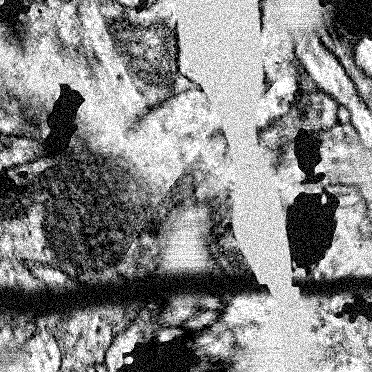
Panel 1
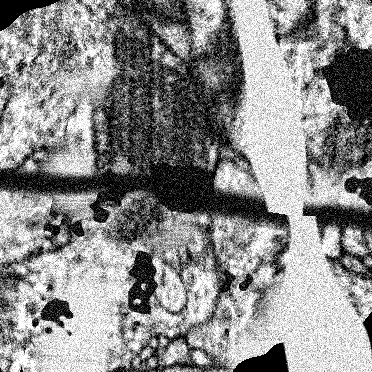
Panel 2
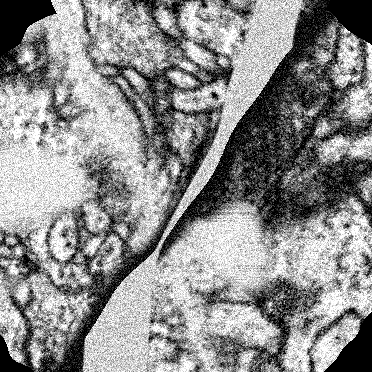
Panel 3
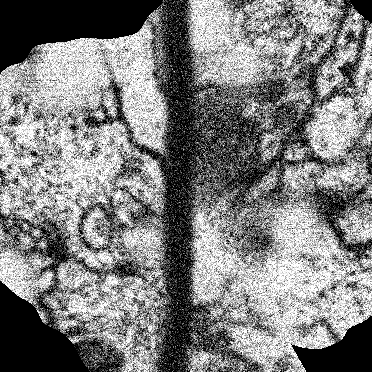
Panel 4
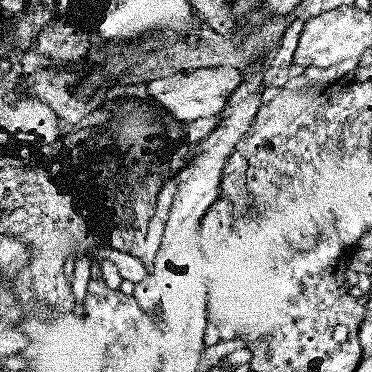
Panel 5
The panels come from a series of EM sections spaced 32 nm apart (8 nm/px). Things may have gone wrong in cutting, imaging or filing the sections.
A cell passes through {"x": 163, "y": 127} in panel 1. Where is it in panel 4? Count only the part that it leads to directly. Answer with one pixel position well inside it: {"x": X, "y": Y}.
{"x": 197, "y": 265}

